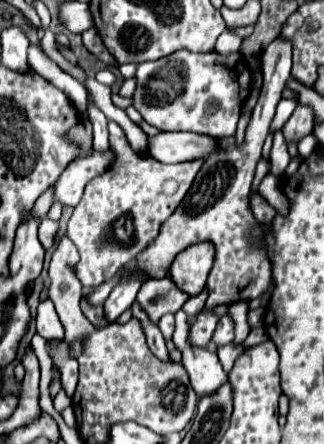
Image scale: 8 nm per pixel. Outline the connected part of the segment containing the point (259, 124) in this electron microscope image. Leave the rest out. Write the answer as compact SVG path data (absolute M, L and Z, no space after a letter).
M279 37L271 41L261 55L263 55L263 89L253 109L253 117L247 125L243 143L223 153L221 151L213 153L203 161L191 189L181 201L181 207L177 207L177 211L173 211L173 215L165 219L165 223L161 223L161 231L157 239L153 239L153 243L149 243L149 247L145 247L141 255L135 259L135 263L141 263L141 267L149 271L149 279L161 279L167 275L174 257L183 247L191 247L203 241L213 243L215 259L205 283L209 297L201 313L195 317L195 323L189 335L191 343L199 347L209 345L211 335L217 327L219 315L213 313L213 307L229 305L237 301L253 301L263 291L267 291L271 281L269 261L265 259L263 247L249 245L245 235L253 231L255 225L259 225L249 209L249 193L251 193L251 183L255 177L255 165L261 157L261 147L269 133L275 107L281 101L285 81L291 77L291 43Z

